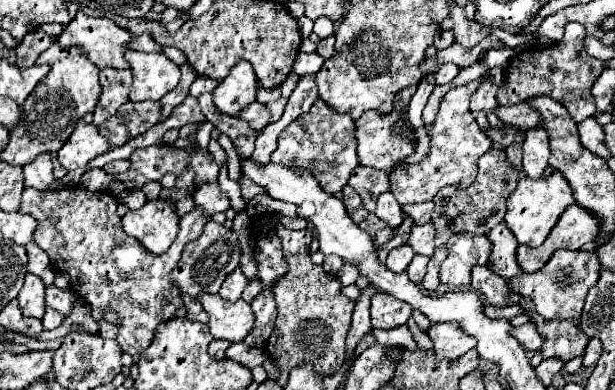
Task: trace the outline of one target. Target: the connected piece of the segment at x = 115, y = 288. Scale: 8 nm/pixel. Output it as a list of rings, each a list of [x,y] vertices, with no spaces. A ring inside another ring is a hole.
[[[71,186],[39,192],[25,188],[19,212],[29,212],[37,220],[33,240],[49,254],[55,270],[69,274],[69,288],[91,306],[93,320],[101,322],[107,312],[119,316],[117,342],[125,354],[137,356],[151,344],[155,328],[171,320],[183,306],[181,292],[169,282],[169,272],[179,262],[185,244],[199,238],[207,218],[201,210],[191,210],[181,218],[179,234],[169,250],[151,254],[137,238],[121,230],[117,204],[117,198],[105,190],[91,192]]]

